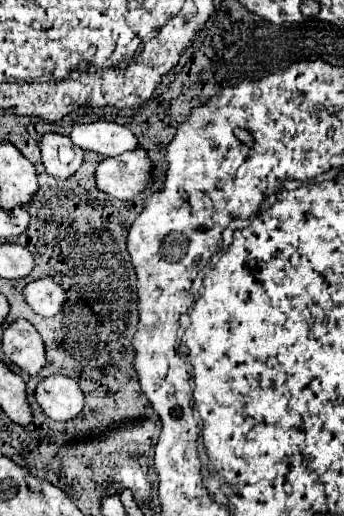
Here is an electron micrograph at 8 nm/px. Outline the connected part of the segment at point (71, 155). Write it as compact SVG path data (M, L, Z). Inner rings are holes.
M47 132L41 138L41 162L49 176L57 180L67 180L79 170L83 162L83 150L77 148L69 136Z

